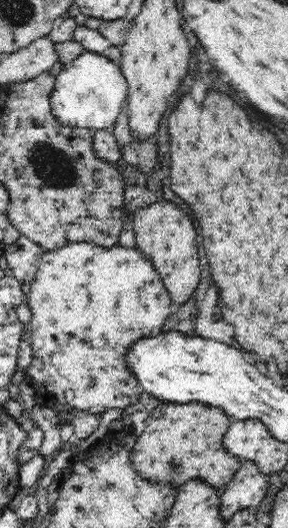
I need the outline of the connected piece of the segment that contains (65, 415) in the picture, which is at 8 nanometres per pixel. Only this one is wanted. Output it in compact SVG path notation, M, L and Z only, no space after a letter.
M81 242L45 251L27 295L32 311L28 326L32 357L37 359L31 361L27 370L39 395L35 403L53 408L62 426L72 422L81 412L99 417L108 408L122 410L131 409L131 404L135 406L139 402L139 393L135 391L137 378L129 371L125 353L137 339L161 333L163 323L171 315L173 300L169 295L161 276L153 269L153 262L149 262L149 258L135 246L125 248L117 243L105 248L93 242Z

